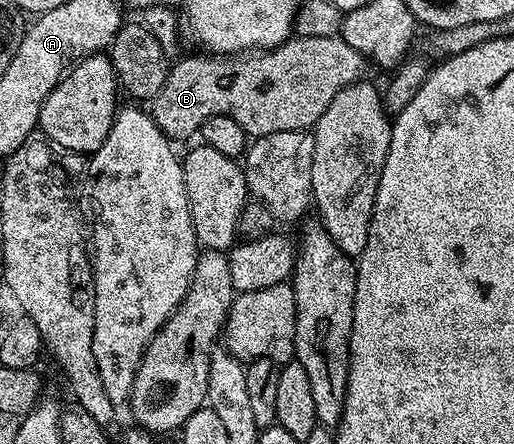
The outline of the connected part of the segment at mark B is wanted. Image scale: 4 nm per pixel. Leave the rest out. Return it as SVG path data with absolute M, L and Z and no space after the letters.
M291 36L275 46L273 50L243 52L237 56L215 56L209 52L197 52L191 58L182 58L171 65L164 80L164 88L156 92L152 100L154 123L171 140L190 138L201 131L204 120L212 116L232 116L247 136L263 138L272 132L289 130L310 130L324 116L324 108L332 104L336 92L345 86L352 86L363 77L362 69L368 66L356 48L352 48L342 37Z

